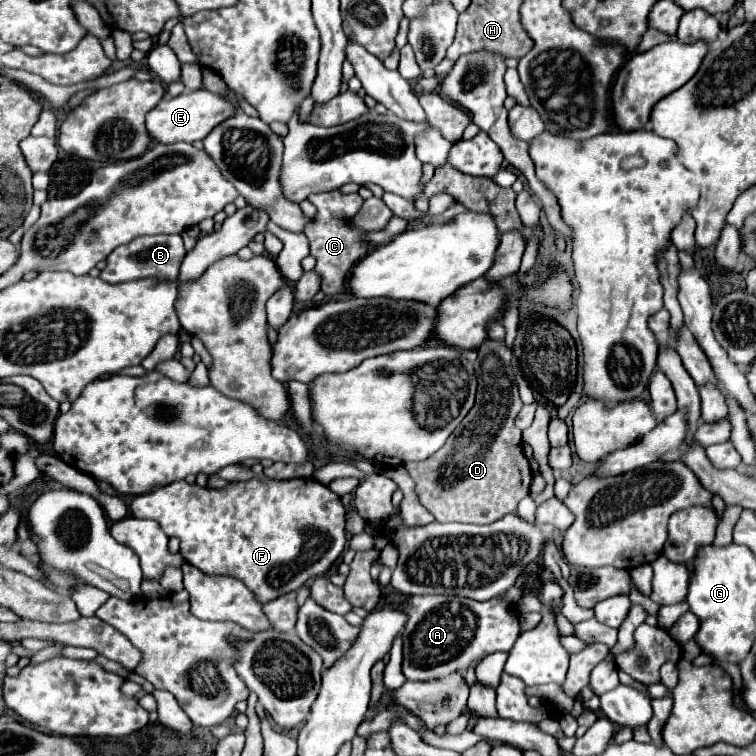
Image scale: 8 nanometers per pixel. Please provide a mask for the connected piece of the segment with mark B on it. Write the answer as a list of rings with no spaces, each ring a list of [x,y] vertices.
[[[145,235],[135,237],[131,243],[117,247],[109,257],[107,265],[101,271],[99,279],[105,279],[107,283],[123,283],[123,281],[135,281],[135,279],[159,279],[159,281],[173,281],[179,275],[179,267],[185,257],[185,247],[181,235]]]

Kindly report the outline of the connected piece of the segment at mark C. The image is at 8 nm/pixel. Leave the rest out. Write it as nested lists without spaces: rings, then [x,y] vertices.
[[[329,191],[329,193],[309,195],[309,201],[317,207],[317,215],[315,215],[311,227],[305,229],[305,235],[309,239],[311,255],[317,259],[315,271],[323,279],[321,291],[325,291],[325,295],[335,295],[335,293],[343,291],[343,283],[345,283],[349,271],[353,269],[355,261],[367,253],[367,247],[363,247],[359,243],[361,231],[353,231],[353,227],[347,225],[347,219],[351,219],[359,211],[363,199],[359,197],[359,193],[343,195],[339,191]]]

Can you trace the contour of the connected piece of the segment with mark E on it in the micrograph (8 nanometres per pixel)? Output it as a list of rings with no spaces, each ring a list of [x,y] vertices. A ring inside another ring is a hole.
[[[199,89],[199,91],[187,91],[181,93],[179,97],[163,97],[149,113],[147,113],[147,131],[151,135],[151,139],[159,145],[171,145],[177,141],[185,141],[185,143],[195,143],[205,139],[205,135],[209,135],[209,131],[225,121],[229,115],[235,115],[235,107],[231,103],[227,103],[225,99],[221,99],[221,95],[217,93],[209,93],[207,89]]]

